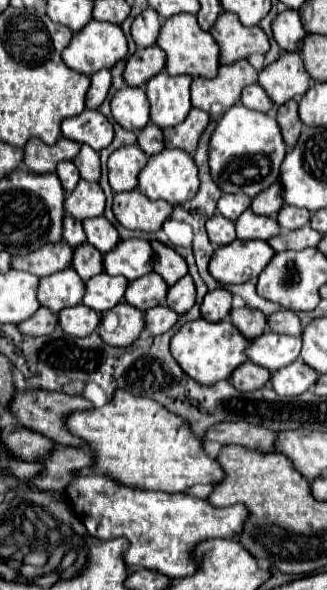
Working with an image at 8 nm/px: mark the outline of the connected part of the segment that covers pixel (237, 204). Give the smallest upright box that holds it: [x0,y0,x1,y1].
[218,193,252,221]

